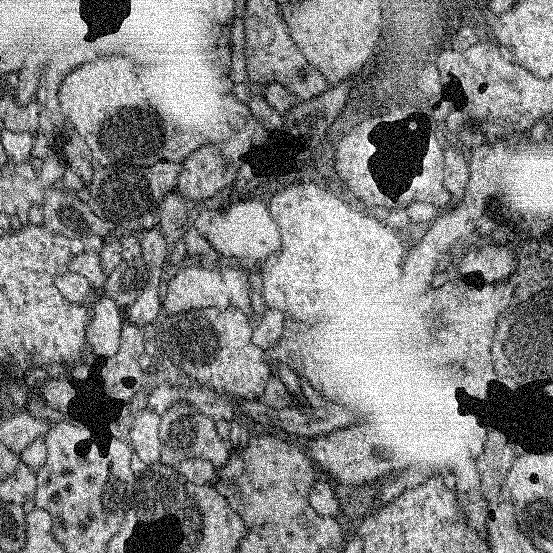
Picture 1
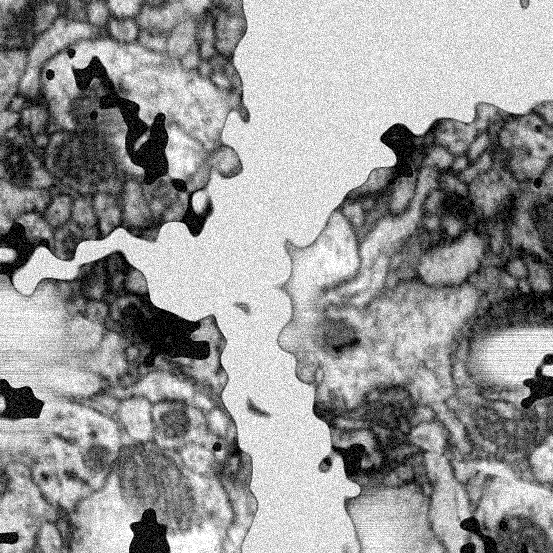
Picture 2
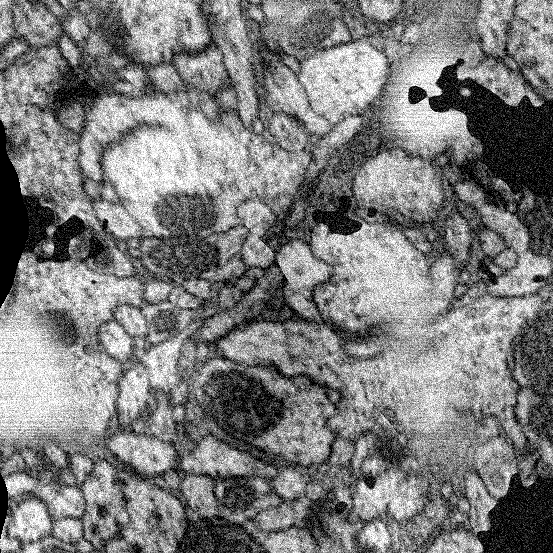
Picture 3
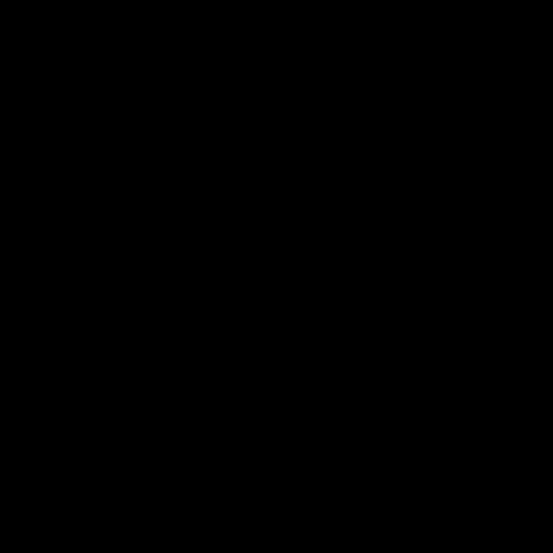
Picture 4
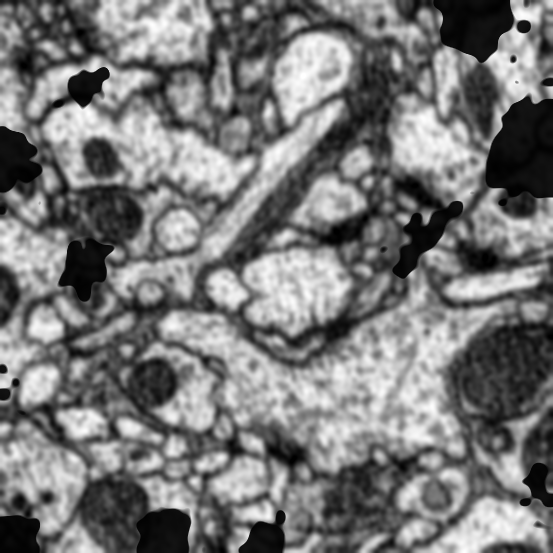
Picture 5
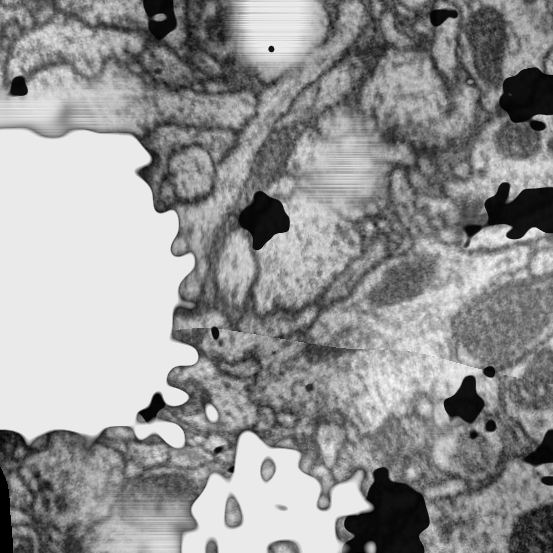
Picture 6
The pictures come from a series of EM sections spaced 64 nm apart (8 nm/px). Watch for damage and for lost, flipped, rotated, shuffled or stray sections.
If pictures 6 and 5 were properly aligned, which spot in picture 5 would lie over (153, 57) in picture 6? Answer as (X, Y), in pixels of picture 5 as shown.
(181, 97)

